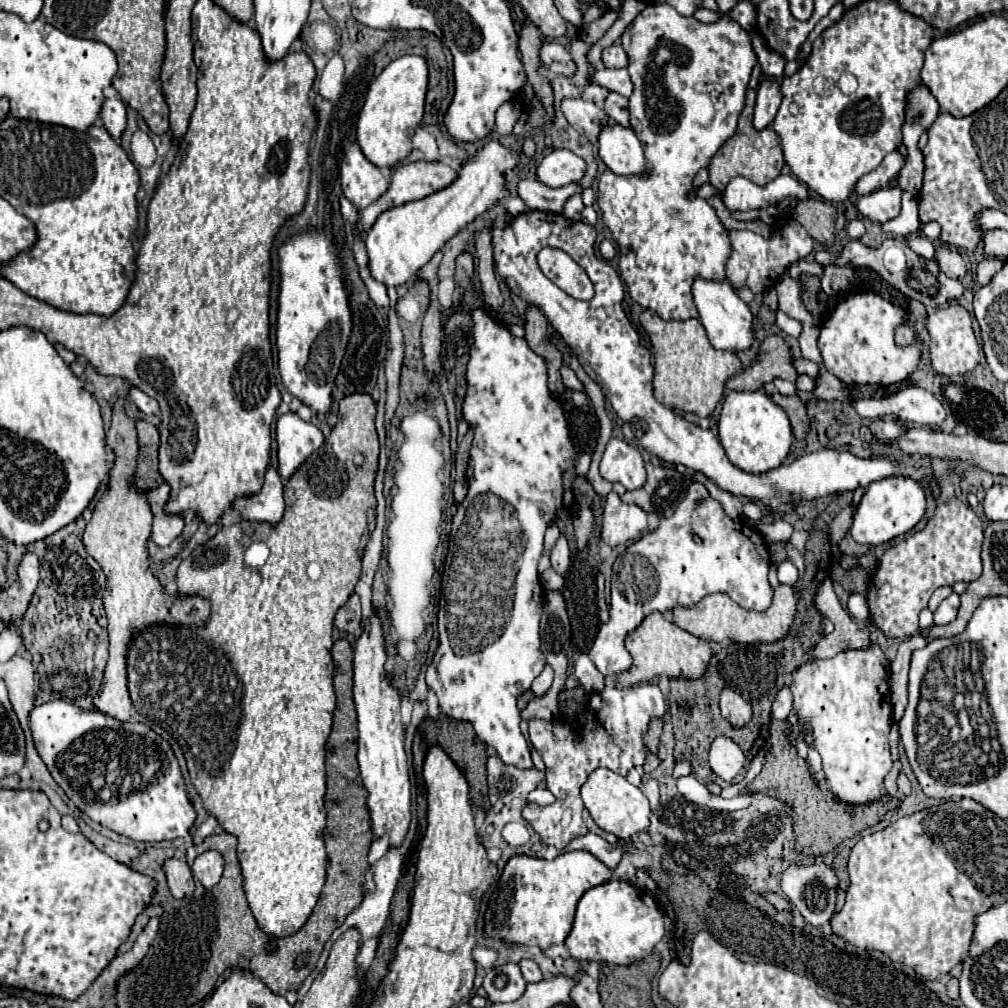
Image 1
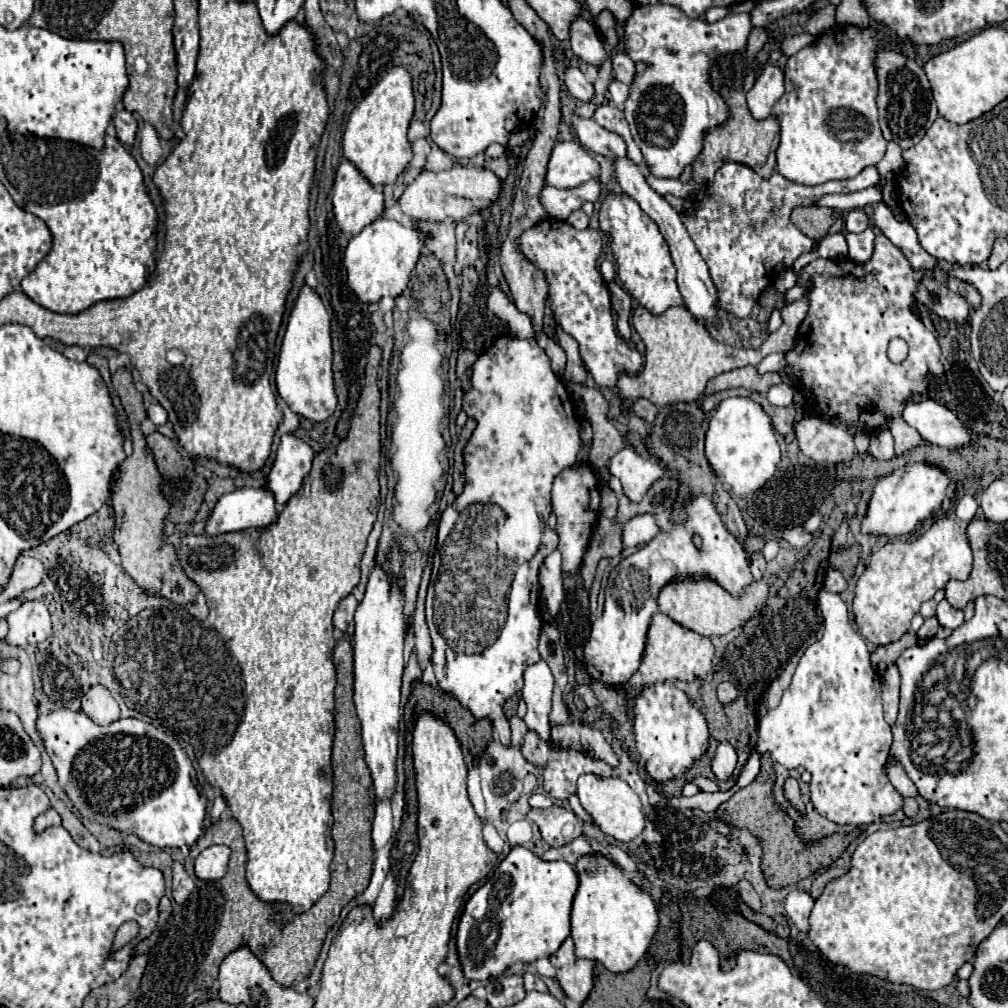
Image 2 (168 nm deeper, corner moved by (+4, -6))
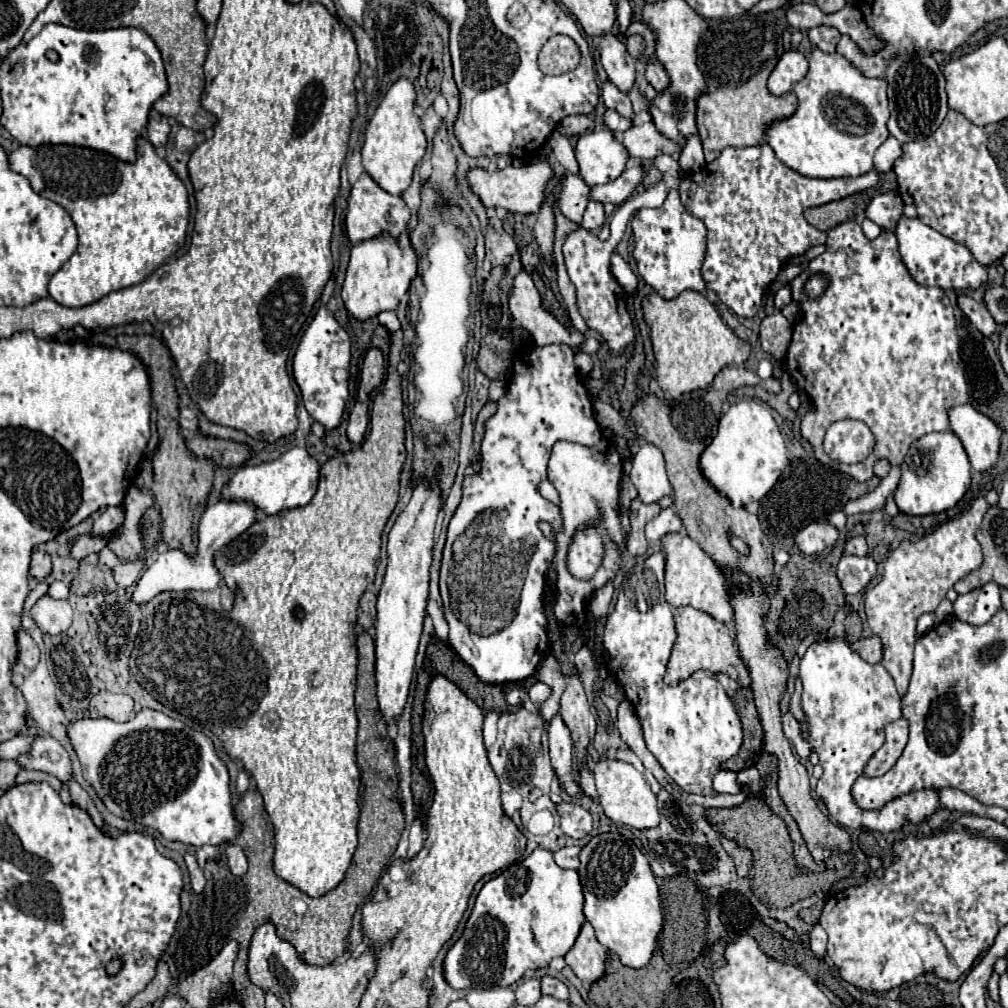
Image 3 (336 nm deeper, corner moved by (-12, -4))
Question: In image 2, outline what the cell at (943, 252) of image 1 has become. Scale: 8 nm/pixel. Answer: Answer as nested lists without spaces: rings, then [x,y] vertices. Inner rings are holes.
[[[948,279],[948,289],[954,291],[954,293],[960,293],[972,307],[980,305],[980,293],[974,285],[970,285],[966,281],[960,281],[960,279]]]

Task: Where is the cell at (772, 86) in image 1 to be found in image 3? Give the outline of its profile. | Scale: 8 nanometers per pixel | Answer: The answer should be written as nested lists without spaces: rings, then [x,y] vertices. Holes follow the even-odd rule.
[[[794,49],[786,51],[768,79],[768,89],[772,91],[772,95],[782,95],[784,91],[790,91],[796,81],[804,79],[806,71],[808,71],[806,55]]]

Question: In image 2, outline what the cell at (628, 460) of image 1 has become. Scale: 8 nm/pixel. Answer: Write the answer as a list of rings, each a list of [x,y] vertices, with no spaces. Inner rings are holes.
[[[632,447],[620,449],[608,463],[608,469],[614,477],[620,479],[624,493],[630,497],[630,501],[640,501],[648,487],[668,475],[668,467],[660,465],[654,459],[644,459],[640,457]]]

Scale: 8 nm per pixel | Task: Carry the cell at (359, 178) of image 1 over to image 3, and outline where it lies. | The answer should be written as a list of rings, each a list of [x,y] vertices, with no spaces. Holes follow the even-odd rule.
[[[362,173],[362,177],[352,185],[350,199],[348,199],[348,211],[346,211],[346,235],[350,243],[376,239],[382,233],[388,233],[390,237],[398,239],[406,229],[410,221],[410,209],[398,195],[390,195],[384,189],[380,189],[374,179],[368,173]]]

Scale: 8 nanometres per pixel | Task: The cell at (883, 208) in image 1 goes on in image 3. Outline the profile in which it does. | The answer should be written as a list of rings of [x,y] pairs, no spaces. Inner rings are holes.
[[[902,217],[896,227],[898,249],[902,255],[902,263],[906,265],[912,279],[924,287],[940,287],[940,289],[954,289],[954,291],[974,291],[988,281],[988,273],[984,265],[980,265],[970,249],[962,243],[952,241],[950,237],[940,235],[932,227],[920,223],[918,219]]]

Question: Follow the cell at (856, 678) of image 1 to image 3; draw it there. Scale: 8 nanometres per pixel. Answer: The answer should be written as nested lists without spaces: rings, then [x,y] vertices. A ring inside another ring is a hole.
[[[830,641],[810,645],[800,661],[800,681],[802,681],[802,707],[808,717],[810,737],[802,739],[800,725],[792,713],[782,717],[784,733],[794,745],[796,753],[808,759],[810,749],[814,747],[820,755],[820,765],[824,769],[816,785],[816,795],[824,801],[828,815],[834,823],[844,829],[862,829],[862,831],[880,831],[890,833],[900,829],[906,823],[922,823],[942,805],[934,789],[922,789],[900,799],[894,799],[882,811],[860,811],[852,803],[850,787],[856,777],[862,775],[868,759],[884,743],[884,727],[902,717],[900,695],[894,687],[892,675],[880,665],[870,665],[860,659],[860,655],[846,641]]]

